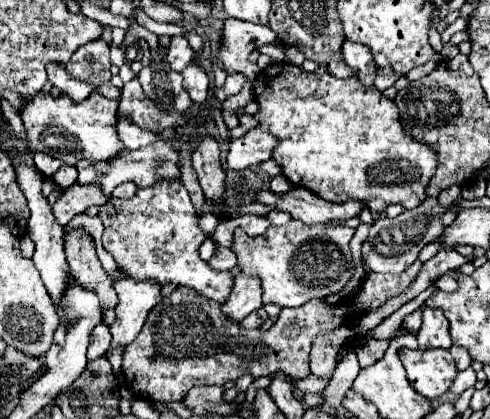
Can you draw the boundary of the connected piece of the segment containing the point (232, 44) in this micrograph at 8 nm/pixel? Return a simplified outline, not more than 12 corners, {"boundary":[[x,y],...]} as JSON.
{"boundary":[[227,18],[219,60],[227,74],[255,80],[253,48],[281,44],[269,26]]}

